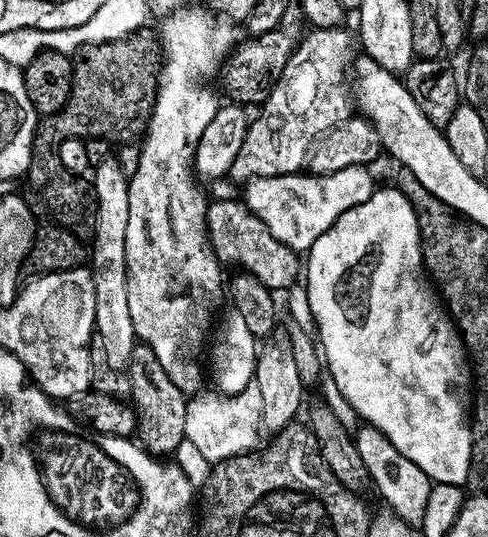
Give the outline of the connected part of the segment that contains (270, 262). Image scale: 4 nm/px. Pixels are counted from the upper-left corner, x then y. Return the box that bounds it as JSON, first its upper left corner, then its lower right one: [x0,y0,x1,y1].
[207,199,301,291]

